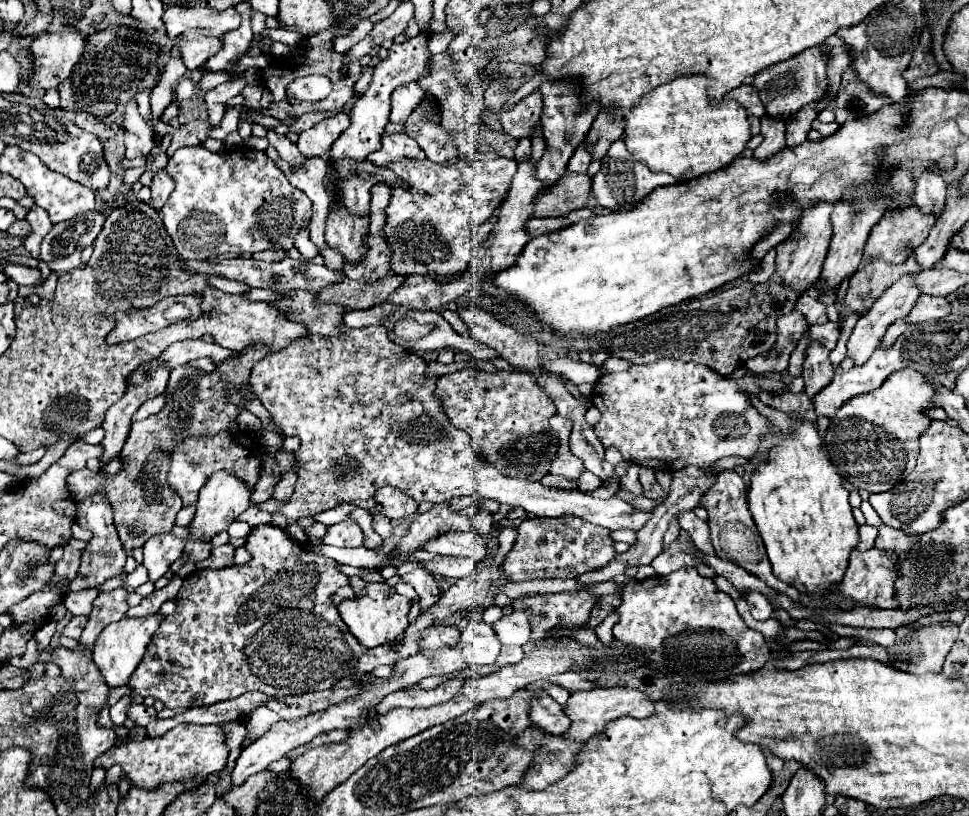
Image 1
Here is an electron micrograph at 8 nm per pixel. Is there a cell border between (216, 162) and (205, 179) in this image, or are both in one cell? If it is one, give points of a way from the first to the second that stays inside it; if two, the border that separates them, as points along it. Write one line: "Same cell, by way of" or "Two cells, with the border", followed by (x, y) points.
Same cell, by way of (214, 172)

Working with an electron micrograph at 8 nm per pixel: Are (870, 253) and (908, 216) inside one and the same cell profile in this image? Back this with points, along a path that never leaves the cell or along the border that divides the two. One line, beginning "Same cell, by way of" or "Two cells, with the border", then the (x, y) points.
Same cell, by way of (895, 241)

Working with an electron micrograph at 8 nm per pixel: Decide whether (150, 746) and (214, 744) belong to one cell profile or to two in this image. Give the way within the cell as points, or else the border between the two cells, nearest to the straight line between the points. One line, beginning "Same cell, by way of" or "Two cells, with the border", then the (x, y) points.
Same cell, by way of (152, 756), (170, 754), (179, 748)

